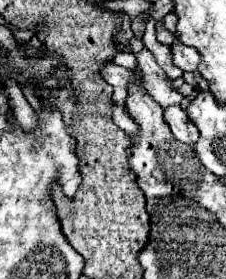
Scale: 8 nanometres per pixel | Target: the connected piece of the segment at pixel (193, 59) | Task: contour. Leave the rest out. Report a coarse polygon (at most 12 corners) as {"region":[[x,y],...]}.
{"region":[[174,44],[174,64],[184,72],[198,72],[200,52]]}

